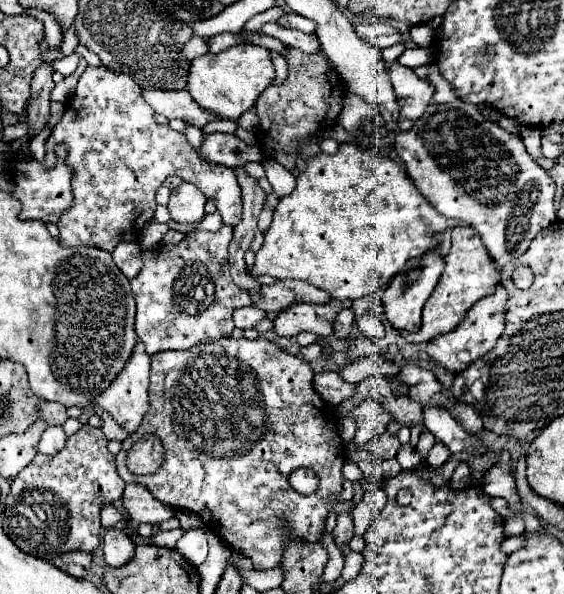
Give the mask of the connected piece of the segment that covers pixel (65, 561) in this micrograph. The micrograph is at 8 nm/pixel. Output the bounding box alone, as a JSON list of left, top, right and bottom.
[53,551,91,577]

